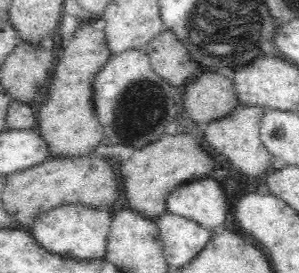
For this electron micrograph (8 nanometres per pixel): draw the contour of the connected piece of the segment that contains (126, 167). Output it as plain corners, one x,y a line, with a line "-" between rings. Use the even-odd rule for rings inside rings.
190,132
163,136
135,149
131,158
121,162
119,179
122,181
121,190
124,191
126,207
147,219
158,219
167,212
165,203
172,191
186,182
200,180
205,175
210,176
212,168
214,158

